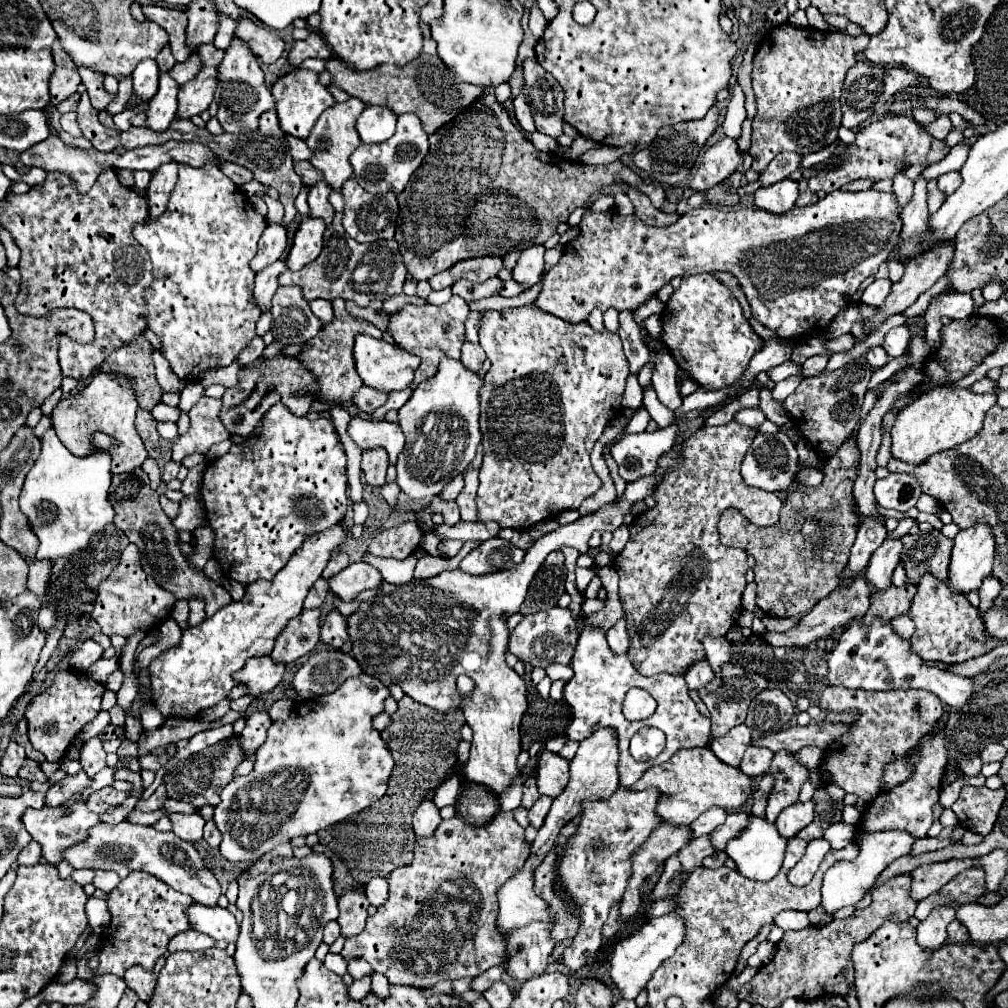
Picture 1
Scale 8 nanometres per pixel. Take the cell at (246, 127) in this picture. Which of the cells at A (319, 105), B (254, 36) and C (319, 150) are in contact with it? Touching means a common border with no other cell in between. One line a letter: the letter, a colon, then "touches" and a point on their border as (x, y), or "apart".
A: touches (273, 97)
B: touches (250, 48)
C: apart

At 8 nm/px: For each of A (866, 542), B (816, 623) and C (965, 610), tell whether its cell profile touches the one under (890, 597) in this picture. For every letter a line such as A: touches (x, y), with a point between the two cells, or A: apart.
A: apart
B: touches (868, 606)
C: touches (911, 599)

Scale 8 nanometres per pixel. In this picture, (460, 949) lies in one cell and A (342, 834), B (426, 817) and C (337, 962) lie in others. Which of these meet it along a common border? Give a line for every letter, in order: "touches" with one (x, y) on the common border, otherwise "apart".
A: touches (404, 864)
B: touches (432, 834)
C: touches (343, 957)

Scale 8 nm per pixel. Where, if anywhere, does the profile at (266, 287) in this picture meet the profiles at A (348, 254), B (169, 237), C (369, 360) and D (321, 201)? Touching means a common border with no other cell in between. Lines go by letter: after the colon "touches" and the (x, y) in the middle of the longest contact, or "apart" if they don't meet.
A: touches (278, 276)
B: touches (251, 295)
C: apart
D: apart

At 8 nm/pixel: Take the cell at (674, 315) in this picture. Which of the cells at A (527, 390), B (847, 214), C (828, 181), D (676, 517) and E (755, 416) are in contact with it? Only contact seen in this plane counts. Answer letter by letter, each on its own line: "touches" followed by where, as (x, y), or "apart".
A: apart
B: touches (698, 273)
C: apart
D: apart
E: apart

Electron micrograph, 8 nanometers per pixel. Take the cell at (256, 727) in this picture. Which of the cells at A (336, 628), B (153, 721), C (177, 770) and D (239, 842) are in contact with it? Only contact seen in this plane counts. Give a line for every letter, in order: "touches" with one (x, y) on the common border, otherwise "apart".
A: apart
B: apart
C: touches (240, 747)
D: touches (265, 737)

